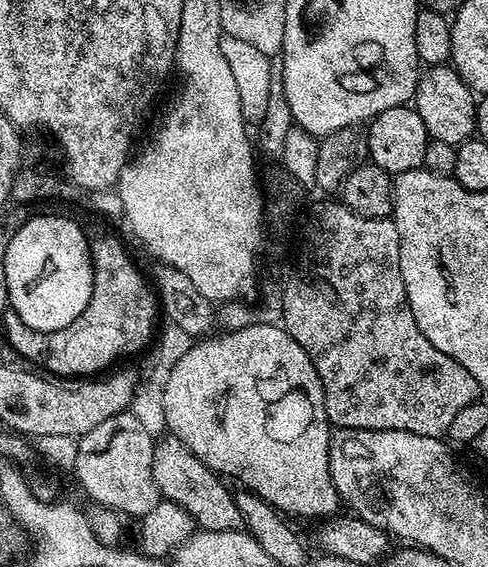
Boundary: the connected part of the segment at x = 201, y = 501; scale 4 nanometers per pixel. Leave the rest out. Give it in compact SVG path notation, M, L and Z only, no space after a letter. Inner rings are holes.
M160 435L154 441L154 446L151 469L155 485L159 487L159 495L164 501L179 504L209 532L226 532L244 527L241 510L235 504L234 495L227 493L227 488L223 485L226 483L208 464L201 463L176 436Z

